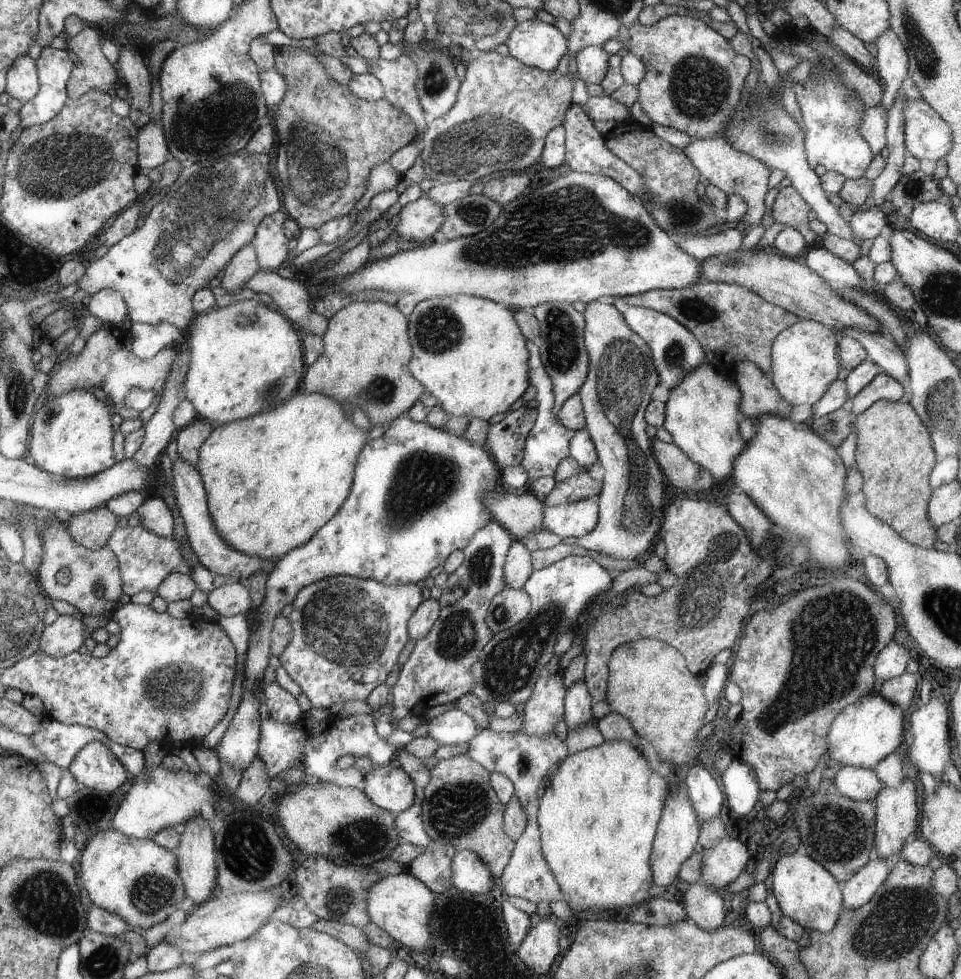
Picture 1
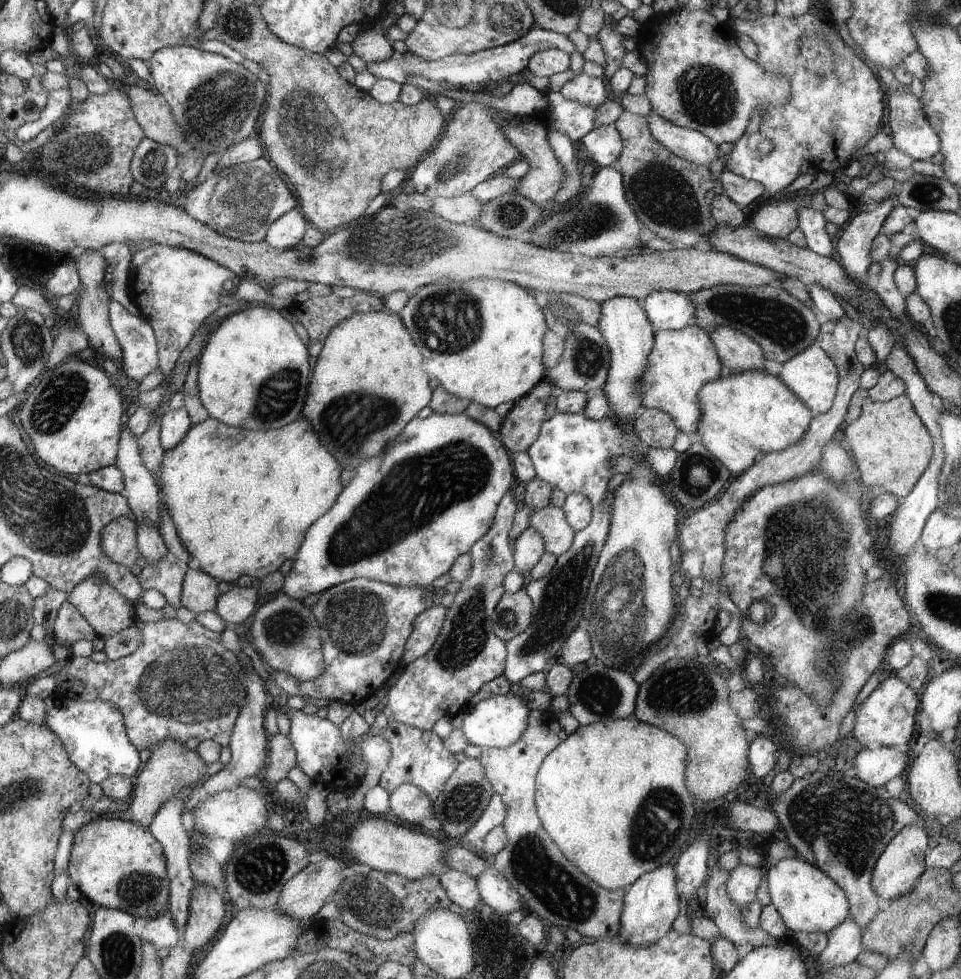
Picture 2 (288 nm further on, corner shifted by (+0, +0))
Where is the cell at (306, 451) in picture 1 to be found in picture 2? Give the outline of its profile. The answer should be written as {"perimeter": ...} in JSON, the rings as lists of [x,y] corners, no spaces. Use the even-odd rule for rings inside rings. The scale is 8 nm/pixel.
{"perimeter":[[[209,418],[205,424],[191,426],[185,440],[165,452],[159,470],[161,502],[177,526],[181,544],[191,554],[193,568],[209,574],[217,582],[227,582],[229,586],[237,584],[237,578],[245,574],[251,580],[263,580],[285,560],[293,560],[305,540],[305,532],[337,504],[341,492],[341,468],[317,442],[315,432],[309,430],[305,420],[297,420],[289,424],[289,428],[251,432]]]}

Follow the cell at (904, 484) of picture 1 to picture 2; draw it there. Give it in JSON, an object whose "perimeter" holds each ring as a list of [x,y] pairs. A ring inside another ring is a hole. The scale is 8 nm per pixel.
{"perimeter":[[[905,392],[889,402],[873,402],[867,398],[861,416],[845,426],[843,436],[851,446],[857,468],[855,474],[861,478],[861,484],[867,488],[879,486],[895,498],[905,498],[913,490],[933,456],[935,444]]]}

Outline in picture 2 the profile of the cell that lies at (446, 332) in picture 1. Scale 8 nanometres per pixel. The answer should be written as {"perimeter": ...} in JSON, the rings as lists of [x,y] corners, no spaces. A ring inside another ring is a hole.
{"perimeter":[[[473,278],[441,286],[431,284],[411,294],[407,304],[399,310],[399,318],[423,358],[423,370],[429,374],[429,380],[435,378],[445,392],[459,400],[495,410],[499,404],[521,400],[545,380],[545,368],[541,362],[541,338],[547,330],[545,316],[537,306],[535,296],[511,282]]]}

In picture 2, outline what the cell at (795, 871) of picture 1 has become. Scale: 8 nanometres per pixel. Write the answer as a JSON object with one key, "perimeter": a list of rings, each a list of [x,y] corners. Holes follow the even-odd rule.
{"perimeter":[[[785,858],[773,862],[767,870],[767,894],[771,904],[761,908],[759,930],[769,938],[781,942],[787,932],[793,934],[829,934],[849,918],[849,900],[843,888],[829,878],[821,868],[801,858]]]}

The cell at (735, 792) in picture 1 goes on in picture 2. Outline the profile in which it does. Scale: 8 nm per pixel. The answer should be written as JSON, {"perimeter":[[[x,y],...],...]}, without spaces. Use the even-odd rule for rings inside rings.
{"perimeter":[[[767,736],[753,738],[749,744],[749,750],[747,750],[749,774],[753,774],[751,778],[765,778],[777,762],[777,754],[779,754],[777,744],[771,738],[767,738]]]}

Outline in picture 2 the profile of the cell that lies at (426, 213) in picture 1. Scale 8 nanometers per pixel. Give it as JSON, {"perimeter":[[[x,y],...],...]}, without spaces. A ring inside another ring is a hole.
{"perimeter":[[[471,192],[459,196],[459,198],[433,198],[429,212],[439,216],[445,222],[453,224],[467,224],[477,226],[477,220],[481,216],[481,202],[477,202]]]}

